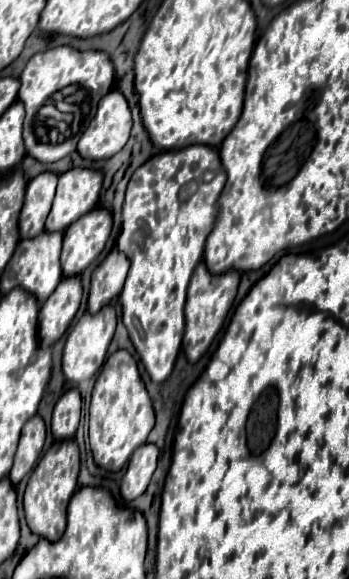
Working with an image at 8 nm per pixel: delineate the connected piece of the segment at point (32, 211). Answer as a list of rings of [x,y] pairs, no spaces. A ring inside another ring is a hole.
[[[43,172],[27,184],[25,204],[19,214],[21,240],[35,238],[45,230],[43,226],[45,226],[45,218],[53,204],[55,188],[57,188],[57,174],[53,172]]]

